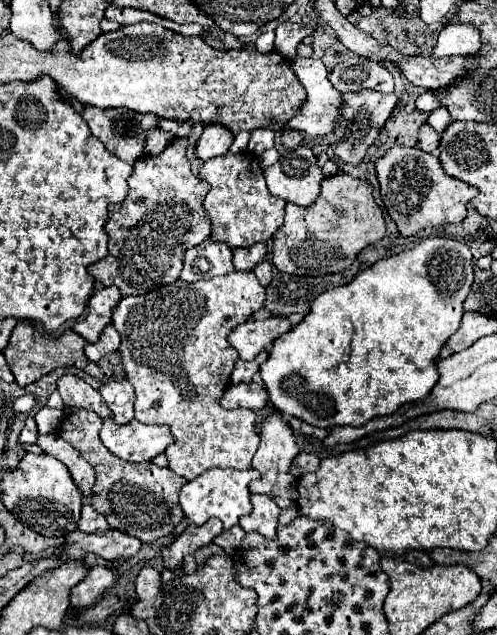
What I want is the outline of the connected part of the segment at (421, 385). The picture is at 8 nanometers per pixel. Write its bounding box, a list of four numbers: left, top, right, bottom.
[260,237,472,429]

